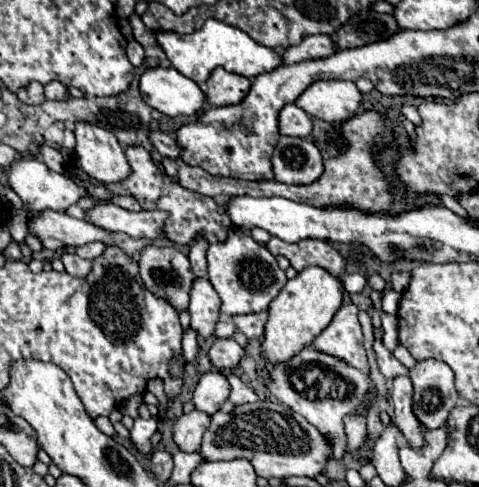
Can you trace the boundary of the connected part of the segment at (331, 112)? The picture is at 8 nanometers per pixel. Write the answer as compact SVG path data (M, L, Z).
M318 80L302 92L296 104L320 120L346 122L362 106L362 92L350 80Z

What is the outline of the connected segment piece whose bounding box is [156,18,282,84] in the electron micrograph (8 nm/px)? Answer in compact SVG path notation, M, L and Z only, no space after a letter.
M208 18L202 26L202 30L196 30L192 34L176 34L176 32L158 32L158 44L166 52L172 66L182 72L184 76L192 78L196 84L204 84L214 68L222 66L228 72L236 72L246 78L256 78L264 72L270 72L282 64L282 56L258 42L254 42L246 32L240 28L228 26L224 22L218 22L214 18Z

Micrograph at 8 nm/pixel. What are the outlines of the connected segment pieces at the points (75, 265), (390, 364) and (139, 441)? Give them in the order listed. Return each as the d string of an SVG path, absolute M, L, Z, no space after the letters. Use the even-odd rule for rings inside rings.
M62 254L62 262L66 266L66 272L70 276L76 276L76 278L84 278L88 276L88 272L92 272L92 262L90 260L84 260L76 254Z
M382 340L374 341L374 352L378 356L378 366L380 366L380 372L386 376L386 378L396 378L396 376L404 376L408 374L408 368L396 360L392 356L392 352L384 346Z
M148 405L148 409L150 412L153 412L150 420L144 420L144 418L136 418L134 420L134 428L130 430L130 440L136 444L136 448L140 450L140 452L146 452L146 454L150 454L152 452L152 444L150 444L150 438L152 438L152 434L156 432L156 413L158 412L157 406Z

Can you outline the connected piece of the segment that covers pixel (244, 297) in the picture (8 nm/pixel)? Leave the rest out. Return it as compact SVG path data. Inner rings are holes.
M230 228L224 242L210 244L208 248L208 280L222 298L220 312L234 316L268 310L288 278L268 248L252 238L250 230Z

